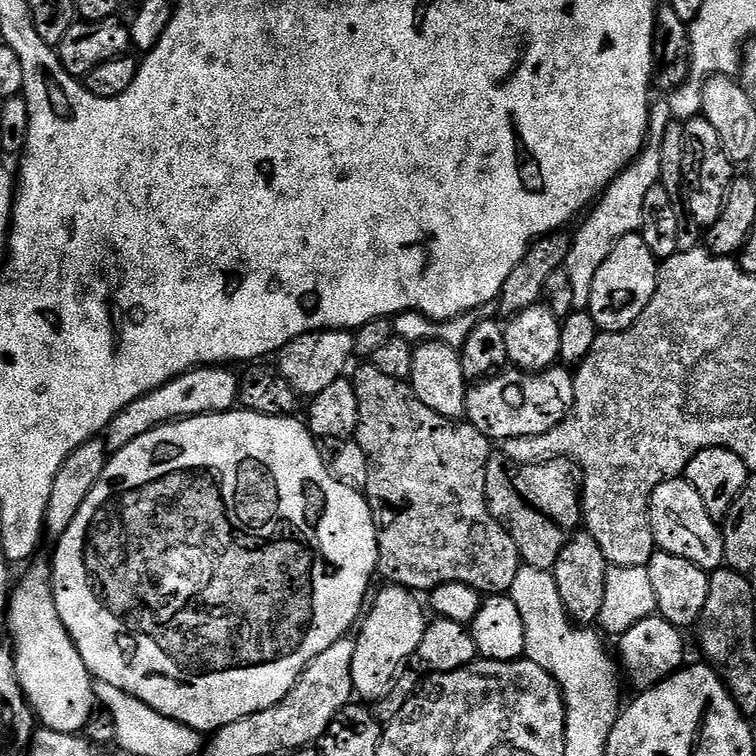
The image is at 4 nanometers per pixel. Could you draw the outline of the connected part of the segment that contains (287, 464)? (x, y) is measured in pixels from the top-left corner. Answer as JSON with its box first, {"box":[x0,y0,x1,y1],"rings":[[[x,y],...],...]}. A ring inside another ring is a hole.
{"box":[50,410,378,734],"rings":[[[233,410],[231,412],[214,412],[211,416],[190,416],[187,420],[164,424],[161,428],[155,428],[142,434],[142,438],[134,438],[134,442],[130,442],[130,446],[109,455],[108,464],[102,470],[102,478],[98,478],[94,490],[90,490],[90,494],[86,494],[86,500],[82,502],[80,509],[74,514],[68,529],[55,541],[56,553],[50,556],[52,593],[54,594],[54,602],[58,606],[58,618],[62,618],[62,626],[66,626],[74,646],[78,646],[78,654],[82,654],[82,662],[86,662],[89,672],[96,680],[110,682],[110,686],[118,686],[118,690],[146,702],[146,706],[158,710],[158,714],[162,714],[166,718],[174,718],[202,734],[211,734],[217,728],[230,726],[230,722],[238,722],[250,714],[261,712],[277,704],[296,685],[296,681],[300,679],[300,673],[308,667],[308,663],[318,654],[322,654],[322,650],[326,650],[326,646],[330,646],[335,640],[345,635],[352,623],[352,627],[357,623],[358,617],[365,607],[366,597],[369,595],[368,583],[371,582],[372,575],[375,577],[378,572],[376,566],[376,523],[372,517],[372,507],[368,505],[368,497],[361,489],[346,486],[342,482],[338,482],[338,478],[332,476],[332,471],[328,469],[325,457],[323,455],[320,457],[320,448],[316,444],[319,444],[317,437],[308,431],[307,423],[296,416],[269,418],[266,414]]]}

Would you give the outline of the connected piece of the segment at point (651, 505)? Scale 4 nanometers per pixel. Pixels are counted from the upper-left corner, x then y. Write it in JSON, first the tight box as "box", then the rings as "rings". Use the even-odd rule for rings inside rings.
{"box":[648,478,724,574],"rings":[[[683,478],[664,480],[648,500],[648,521],[659,551],[678,554],[711,574],[724,564],[721,525],[706,510],[698,490]]]}

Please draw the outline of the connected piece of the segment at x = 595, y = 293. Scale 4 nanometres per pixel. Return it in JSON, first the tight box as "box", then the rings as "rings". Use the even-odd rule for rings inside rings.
{"box":[586,231,657,333],"rings":[[[639,231],[628,232],[620,237],[608,251],[608,257],[598,266],[591,286],[586,290],[586,311],[596,323],[597,329],[606,333],[621,332],[630,327],[644,313],[645,306],[650,302],[656,289],[657,275],[656,256],[650,246],[646,246]]]}

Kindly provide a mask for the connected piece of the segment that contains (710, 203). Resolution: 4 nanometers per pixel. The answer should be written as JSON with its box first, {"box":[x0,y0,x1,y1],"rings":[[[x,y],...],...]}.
{"box":[682,114,734,230],"rings":[[[696,114],[693,120],[685,119],[684,125],[684,170],[682,179],[685,180],[684,184],[684,204],[682,200],[682,208],[692,215],[694,223],[700,227],[700,230],[706,230],[714,222],[718,222],[718,218],[724,209],[724,197],[728,195],[728,185],[734,179],[733,161],[729,160],[724,152],[724,147],[720,145],[718,132],[714,130],[714,126],[710,126],[710,122],[703,114]]]}

